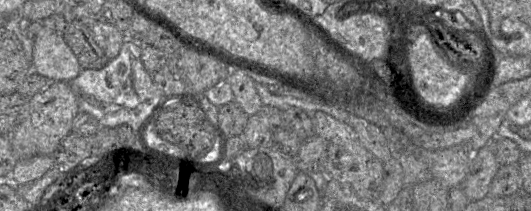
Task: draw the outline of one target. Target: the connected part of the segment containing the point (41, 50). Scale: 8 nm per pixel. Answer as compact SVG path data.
M43 26L33 44L32 70L49 81L71 82L82 69L63 34Z

